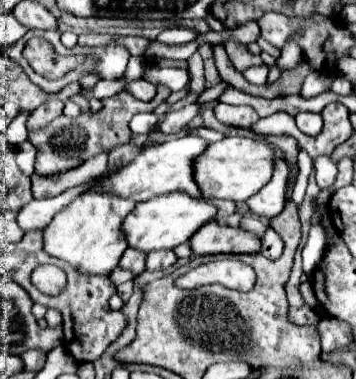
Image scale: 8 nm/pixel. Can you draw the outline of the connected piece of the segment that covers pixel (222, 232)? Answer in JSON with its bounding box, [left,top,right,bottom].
[190,221,260,255]

